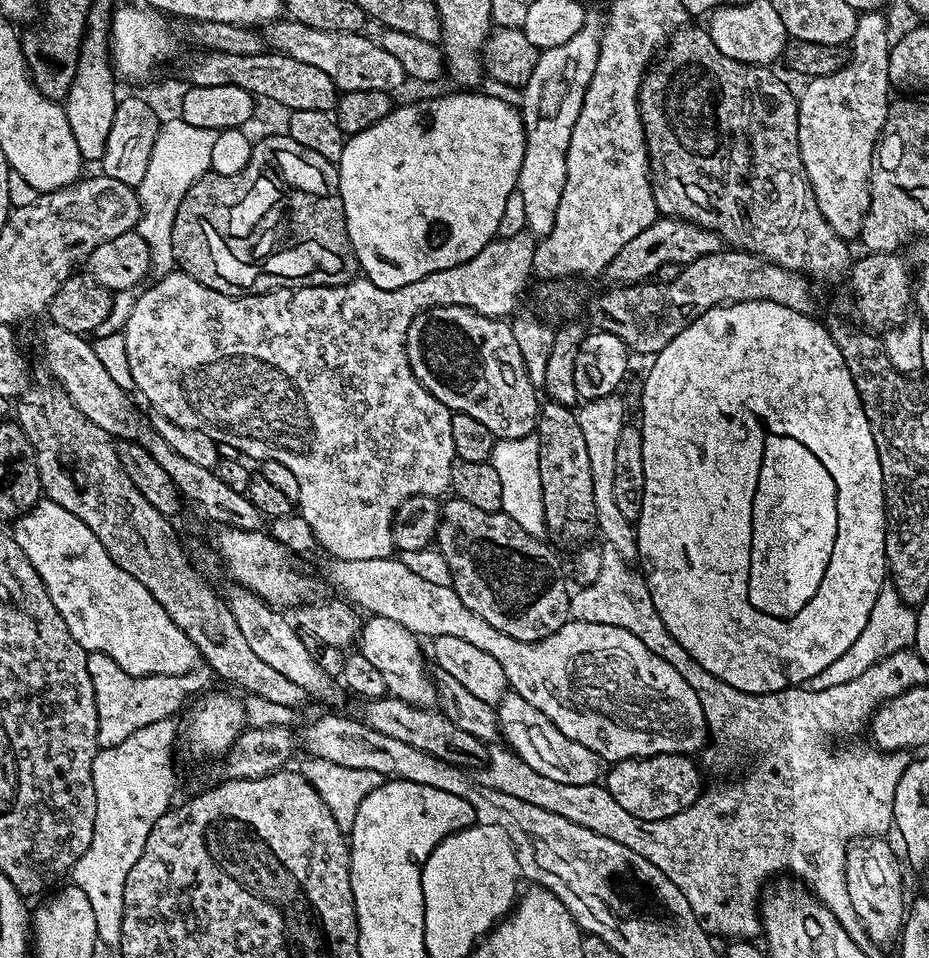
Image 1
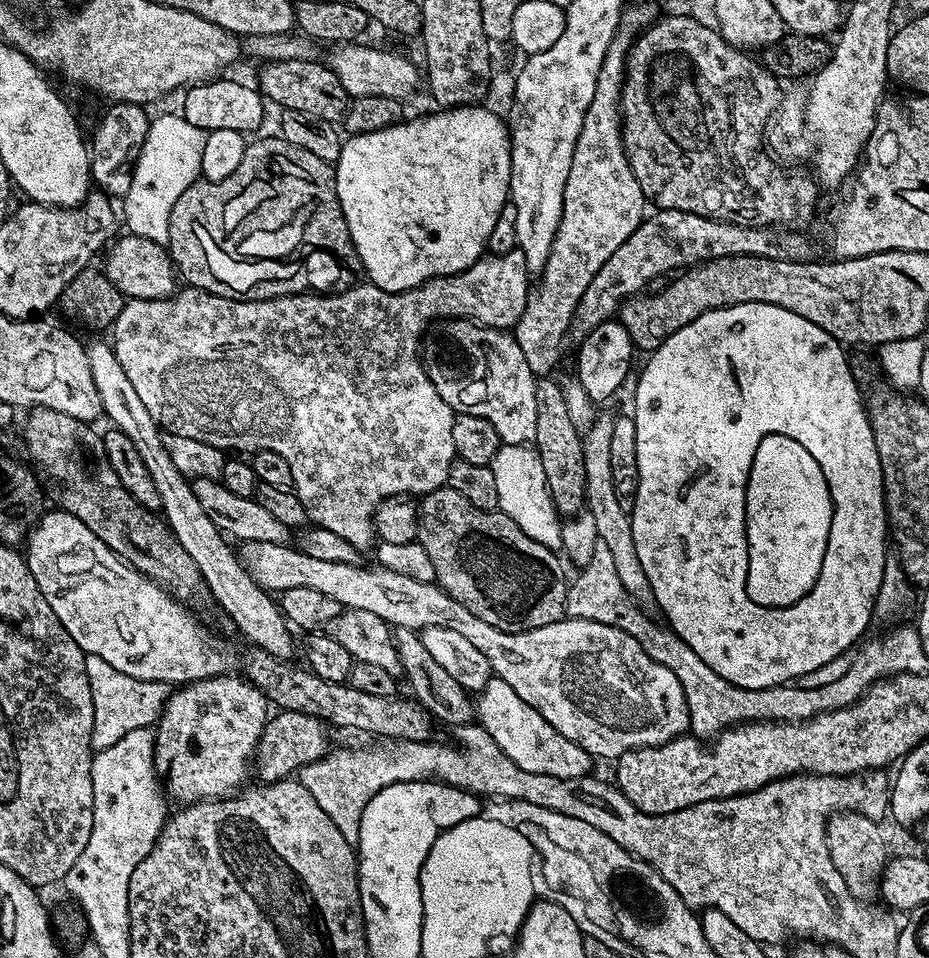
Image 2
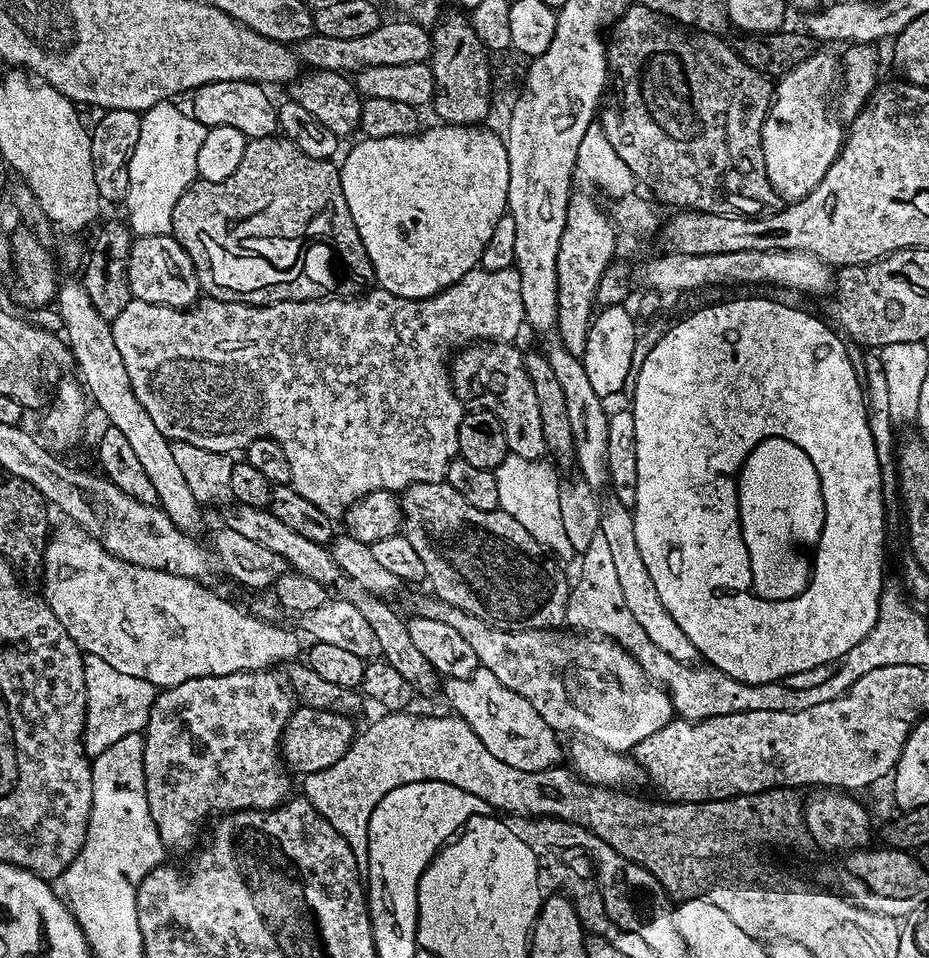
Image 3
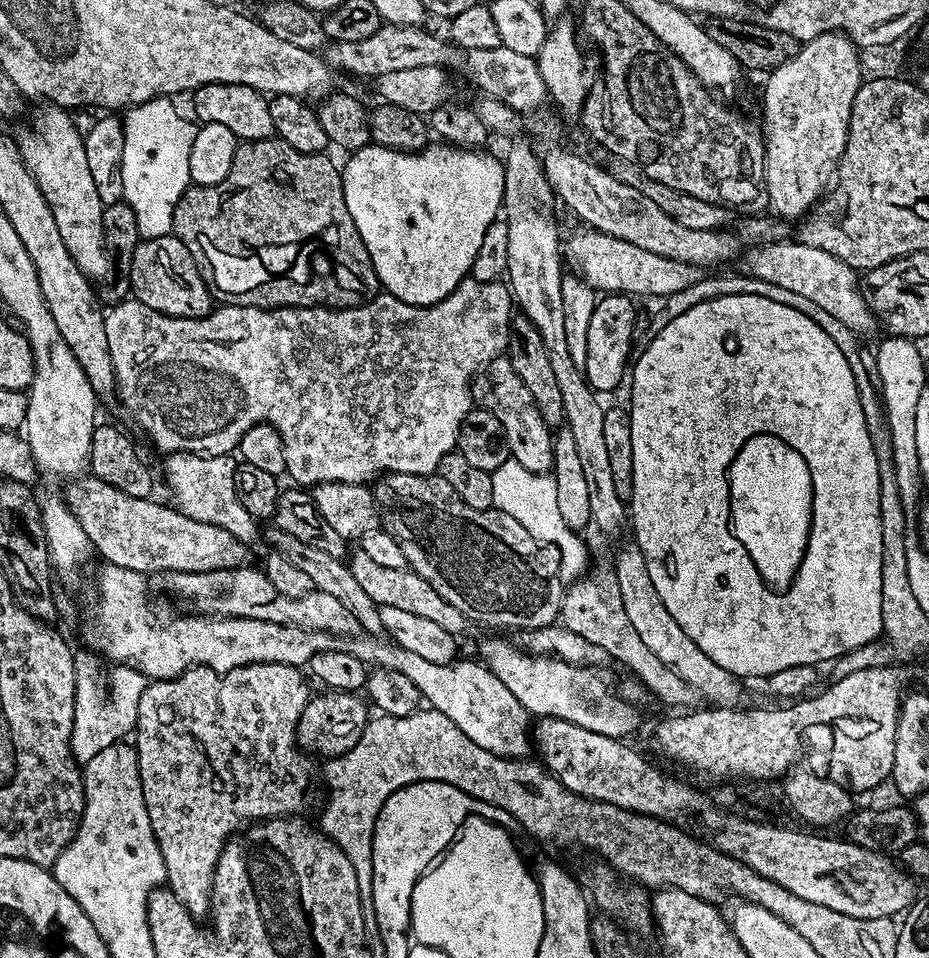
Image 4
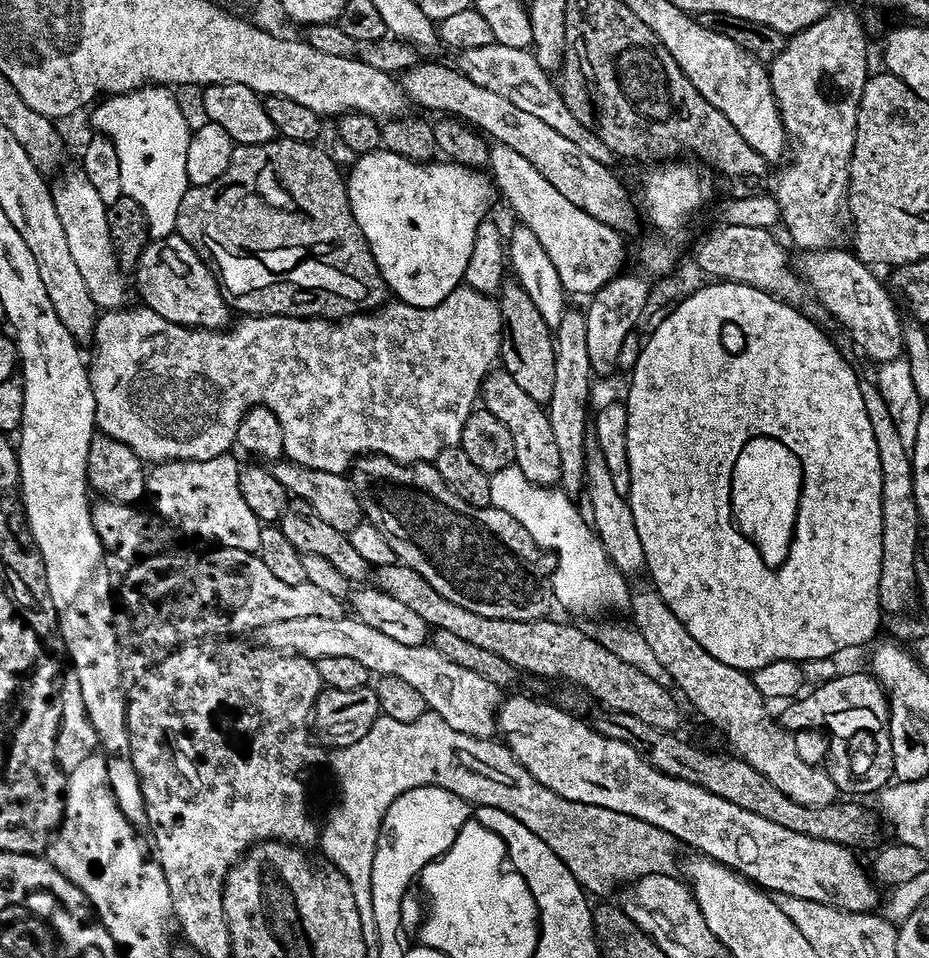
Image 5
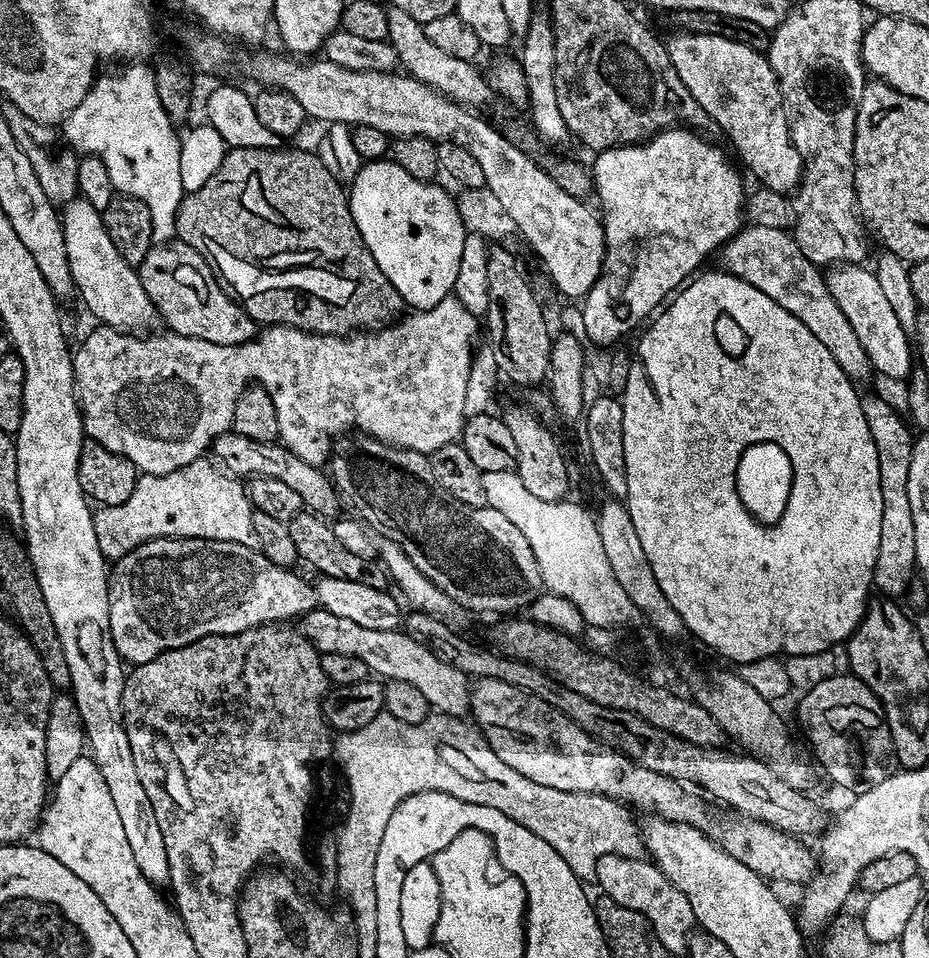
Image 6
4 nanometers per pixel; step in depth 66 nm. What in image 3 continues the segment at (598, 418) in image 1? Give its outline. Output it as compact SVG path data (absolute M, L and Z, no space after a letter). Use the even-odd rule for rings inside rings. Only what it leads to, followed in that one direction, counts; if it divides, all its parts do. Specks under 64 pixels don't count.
M614 498L607 501L606 506L600 509L600 530L606 534L606 543L610 549L610 555L614 562L618 583L622 589L622 602L626 602L626 610L634 614L638 626L646 630L646 638L651 647L665 652L676 664L691 665L692 659L697 659L698 653L694 642L682 634L678 622L670 618L666 606L662 606L662 598L658 598L658 589L654 587L654 581L650 579L650 570L646 570L646 562L642 562L642 554L638 551L638 542L634 538L634 518L631 508L623 508Z

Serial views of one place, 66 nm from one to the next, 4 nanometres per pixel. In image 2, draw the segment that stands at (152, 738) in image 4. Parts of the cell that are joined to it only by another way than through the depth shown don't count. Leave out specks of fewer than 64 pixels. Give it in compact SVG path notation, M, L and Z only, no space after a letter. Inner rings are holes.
M232 675L210 676L207 680L195 680L193 684L177 687L164 703L164 711L154 728L156 775L160 777L167 795L177 800L177 805L199 804L201 800L230 796L249 783L248 772L250 776L256 747L270 719L270 701L243 675Z

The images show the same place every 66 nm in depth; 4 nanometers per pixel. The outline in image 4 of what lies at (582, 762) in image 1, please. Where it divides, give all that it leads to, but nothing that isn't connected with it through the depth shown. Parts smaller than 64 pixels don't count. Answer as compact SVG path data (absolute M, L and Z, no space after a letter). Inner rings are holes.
M360 634L352 642L351 652L363 660L365 665L393 668L406 674L406 678L410 678L410 682L418 686L421 697L431 707L446 714L446 718L450 718L450 722L454 722L454 726L458 726L458 730L462 730L462 734L466 734L470 742L478 742L482 750L490 750L495 756L509 758L524 758L529 755L528 751L533 751L534 740L530 735L530 724L528 728L530 713L479 659L460 658L451 664L435 664L419 654L410 654L410 650L393 646L384 638Z

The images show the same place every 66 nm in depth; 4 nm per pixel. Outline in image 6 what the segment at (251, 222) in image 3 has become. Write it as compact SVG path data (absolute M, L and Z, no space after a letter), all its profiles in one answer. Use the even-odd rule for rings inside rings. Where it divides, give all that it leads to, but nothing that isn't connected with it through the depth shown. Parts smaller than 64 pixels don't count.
M282 146L258 149L229 147L222 158L222 166L214 170L214 178L210 178L210 182L206 182L202 190L187 193L178 206L176 236L179 243L188 244L194 250L198 250L198 254L202 254L204 261L212 267L217 277L230 289L231 295L244 307L248 317L260 326L285 324L291 328L301 328L323 336L348 336L357 330L375 330L387 325L393 318L399 317L406 308L404 299L400 297L398 290L394 290L390 278L386 278L386 274L378 270L378 262L374 262L354 222L345 185L341 183L333 169L326 167L320 161L315 151L303 152L300 148L282 148Z

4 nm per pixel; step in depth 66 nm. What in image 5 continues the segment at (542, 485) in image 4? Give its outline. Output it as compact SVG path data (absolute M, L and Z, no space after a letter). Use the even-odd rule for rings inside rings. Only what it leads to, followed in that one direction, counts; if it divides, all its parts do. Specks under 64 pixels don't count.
M515 466L491 473L488 481L491 507L510 514L514 522L522 522L522 526L526 526L526 534L534 538L536 545L554 557L550 583L555 603L559 607L561 604L574 612L600 612L617 608L627 613L631 609L633 589L628 588L629 581L623 572L608 561L602 542L585 513L576 509L569 493L559 486L538 486Z

